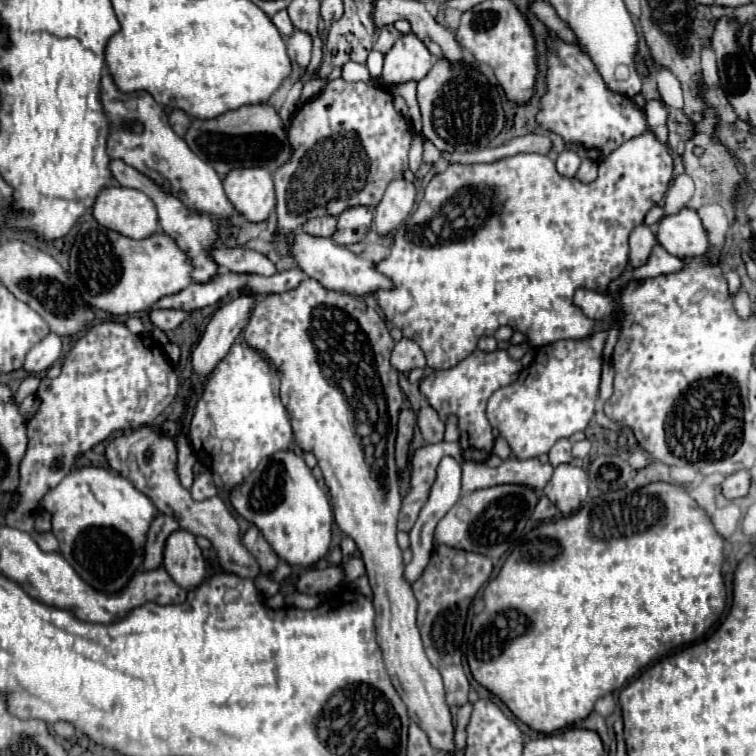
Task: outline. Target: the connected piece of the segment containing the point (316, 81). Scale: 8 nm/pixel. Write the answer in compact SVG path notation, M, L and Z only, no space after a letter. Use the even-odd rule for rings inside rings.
M313 77L311 81L307 81L305 83L305 87L303 87L303 95L301 95L301 103L305 103L305 101L309 101L309 99L313 99L325 85L327 85L329 81L327 79L321 79L321 77Z

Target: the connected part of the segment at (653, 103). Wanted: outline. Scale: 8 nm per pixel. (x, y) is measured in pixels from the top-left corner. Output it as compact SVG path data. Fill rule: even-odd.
M649 99L645 101L645 111L647 111L647 123L657 141L661 141L665 147L669 147L669 129L667 129L667 111L659 99Z

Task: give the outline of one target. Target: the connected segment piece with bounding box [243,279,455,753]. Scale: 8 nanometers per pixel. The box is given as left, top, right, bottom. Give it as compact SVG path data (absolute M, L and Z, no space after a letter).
M303 279L297 289L271 293L259 299L259 303L253 307L243 337L277 369L281 379L281 403L285 405L293 427L293 441L297 447L317 457L325 485L331 493L335 521L339 529L357 543L357 549L365 561L373 589L377 643L383 651L385 669L393 681L393 687L407 705L409 719L427 733L435 751L453 753L455 727L449 705L445 701L443 679L425 655L417 627L417 599L411 591L411 585L403 577L403 555L395 539L397 515L401 507L399 475L395 465L395 437L403 393L397 383L399 371L395 371L395 367L389 363L395 341L391 339L385 321L377 315L375 309L367 307L363 299L357 299L349 293L325 289L315 279Z

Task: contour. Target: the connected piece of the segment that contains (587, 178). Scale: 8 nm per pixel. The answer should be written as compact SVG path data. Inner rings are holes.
M583 159L579 171L577 171L577 179L583 183L591 183L595 181L595 163L591 159Z

